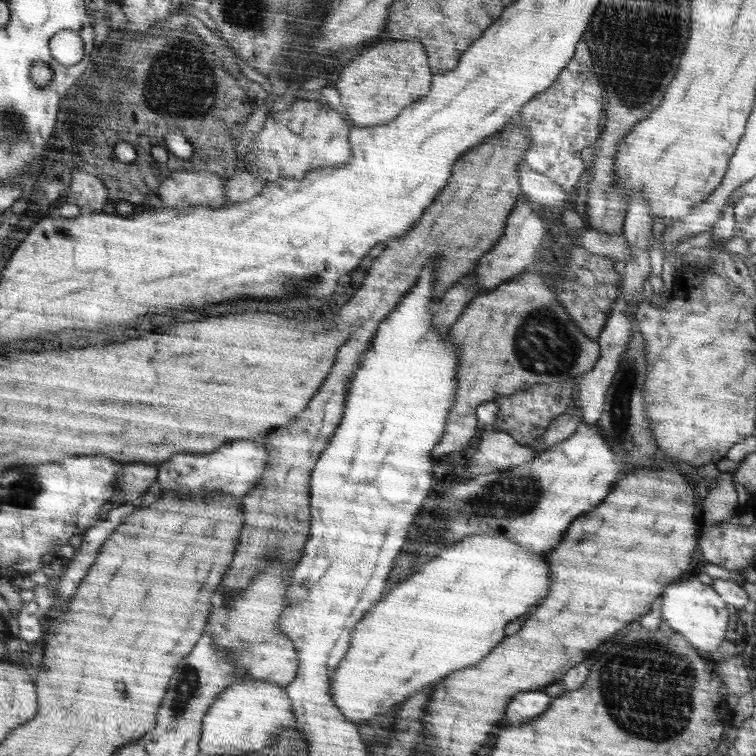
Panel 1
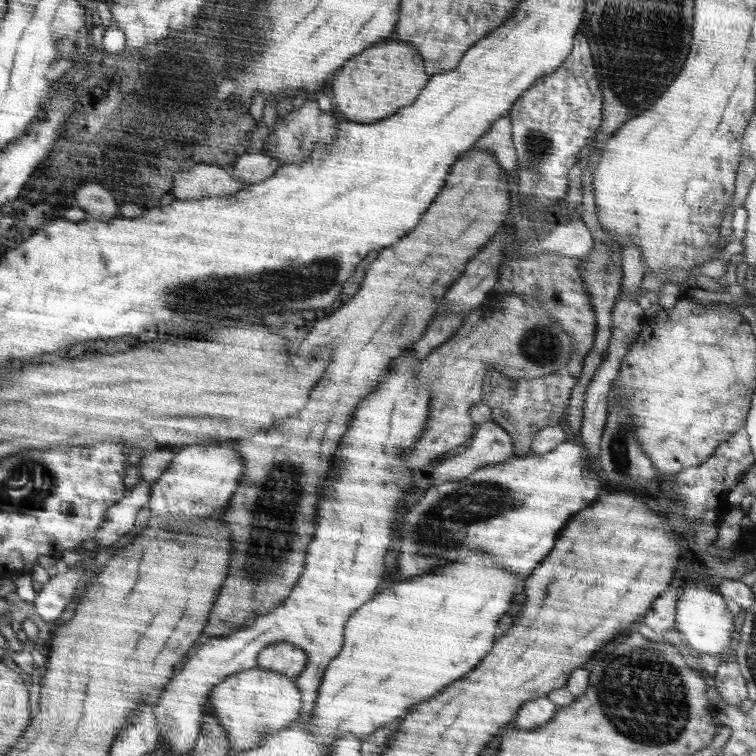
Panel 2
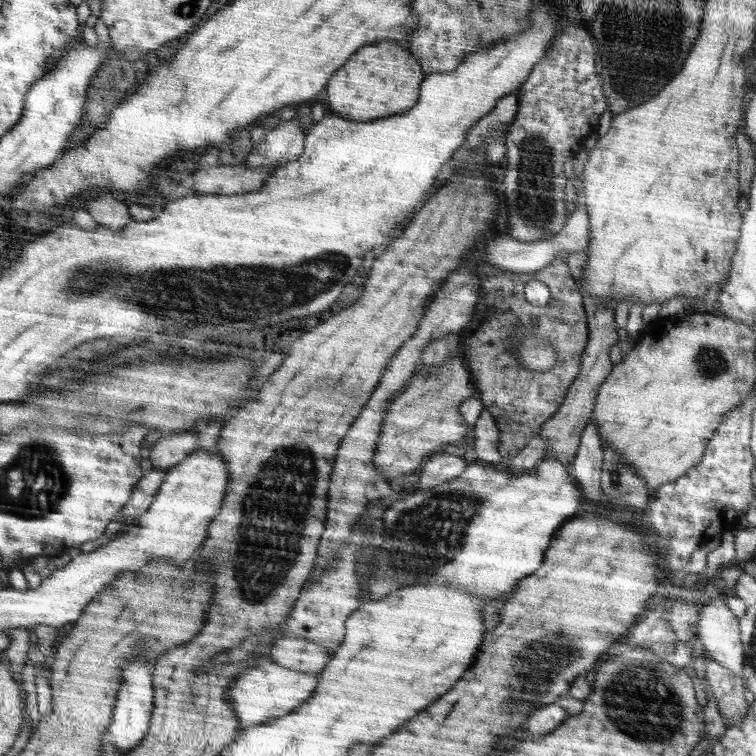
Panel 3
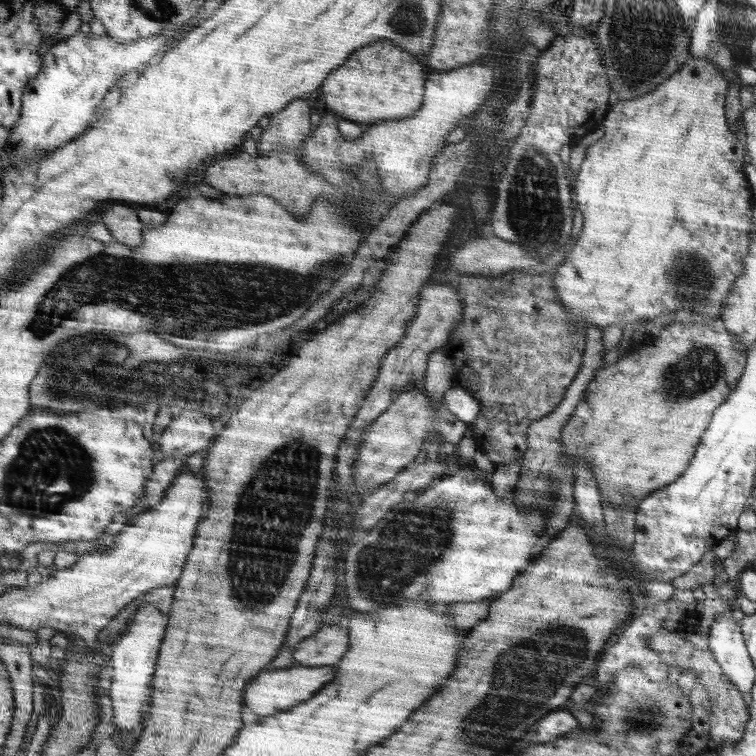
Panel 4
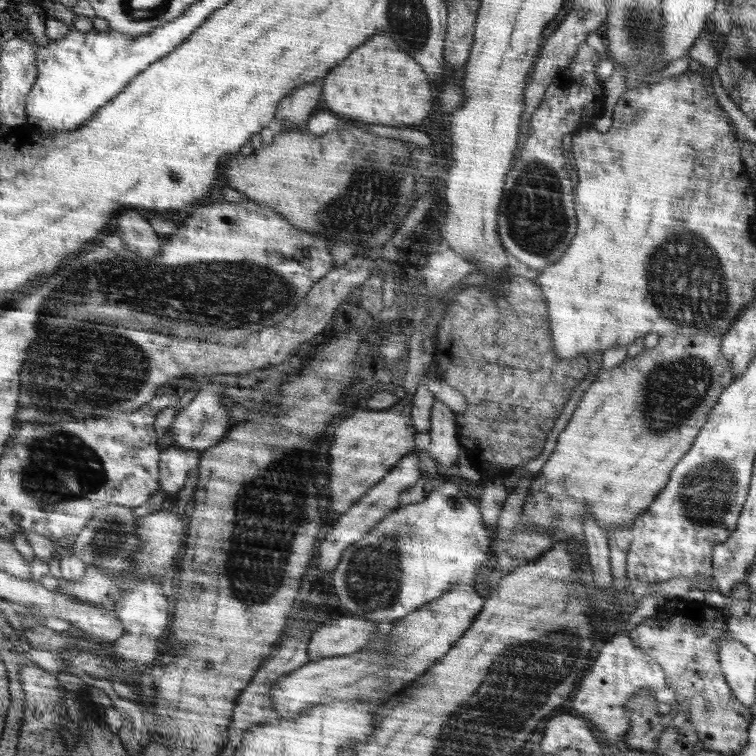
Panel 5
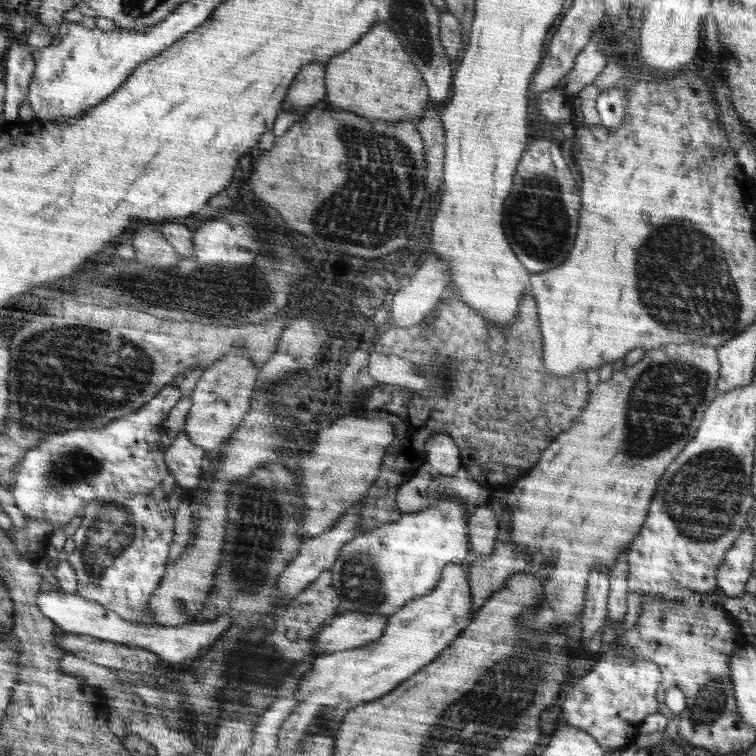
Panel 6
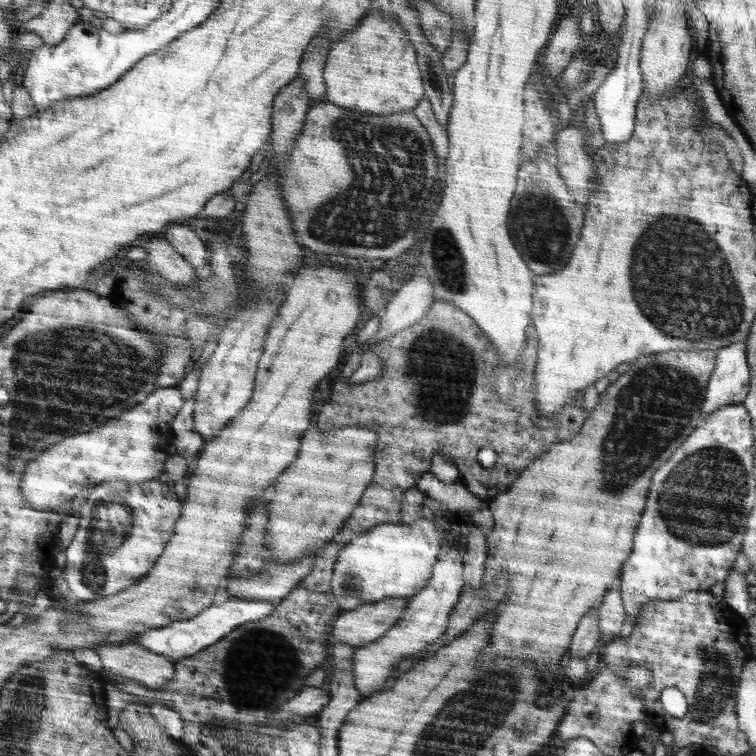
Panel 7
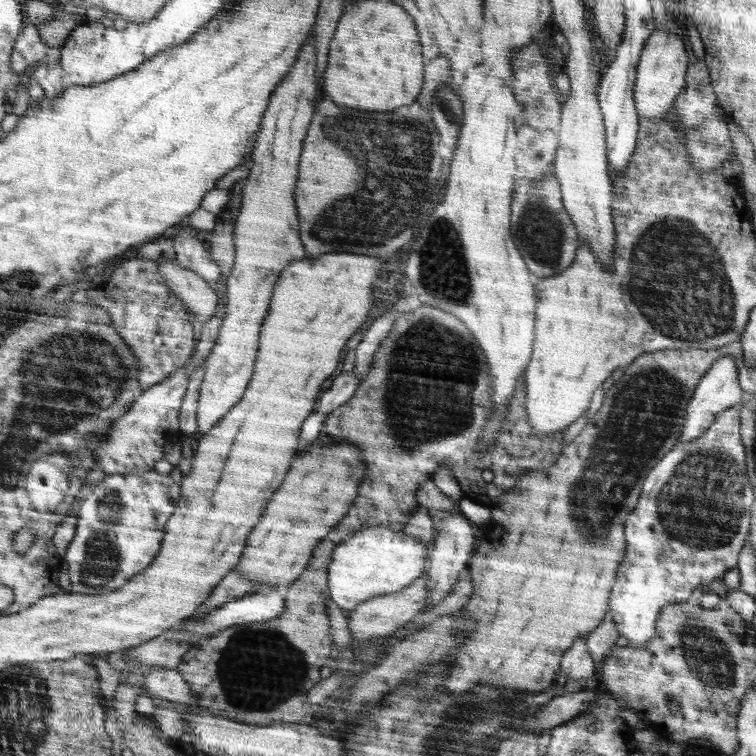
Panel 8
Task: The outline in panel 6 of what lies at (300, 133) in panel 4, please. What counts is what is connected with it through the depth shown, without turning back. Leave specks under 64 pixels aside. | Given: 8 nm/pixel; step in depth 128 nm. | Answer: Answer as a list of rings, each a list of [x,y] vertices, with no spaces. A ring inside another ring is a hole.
[[[322,62],[306,64],[306,68],[302,68],[302,72],[298,72],[296,80],[289,88],[283,110],[293,110],[303,114],[321,101],[326,96],[324,70],[326,68],[324,68]]]

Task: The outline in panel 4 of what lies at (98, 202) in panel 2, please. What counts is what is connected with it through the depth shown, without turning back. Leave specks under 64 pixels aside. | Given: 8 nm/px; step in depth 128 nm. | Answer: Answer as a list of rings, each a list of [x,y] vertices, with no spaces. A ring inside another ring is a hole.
[[[126,206],[108,208],[106,216],[102,216],[102,222],[106,224],[106,228],[114,234],[114,238],[118,242],[122,242],[130,248],[136,248],[144,242],[142,232],[145,232],[146,228],[142,226],[136,212]]]

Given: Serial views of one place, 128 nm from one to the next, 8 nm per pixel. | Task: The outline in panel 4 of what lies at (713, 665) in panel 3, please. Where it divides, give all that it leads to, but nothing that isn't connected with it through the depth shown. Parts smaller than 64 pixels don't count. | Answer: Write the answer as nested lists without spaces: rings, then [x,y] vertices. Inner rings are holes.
[[[698,602],[698,606],[690,615],[676,627],[673,632],[658,632],[651,638],[645,638],[649,648],[658,652],[660,658],[669,666],[680,668],[680,672],[694,672],[696,683],[704,686],[712,700],[710,722],[710,740],[717,746],[734,745],[738,742],[746,725],[750,719],[749,707],[737,685],[733,683],[722,672],[721,665],[718,664],[716,657],[710,652],[710,641],[708,635],[710,626],[715,619],[715,612],[712,609],[706,609],[707,603]]]

